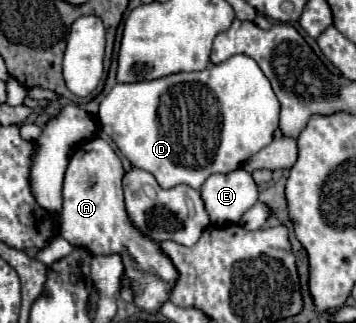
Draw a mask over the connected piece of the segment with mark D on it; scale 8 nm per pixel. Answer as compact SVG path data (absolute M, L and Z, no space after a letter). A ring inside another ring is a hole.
M233 55L227 61L219 63L219 65L207 65L207 69L203 71L193 71L193 73L175 73L169 77L161 77L155 81L139 81L139 83L117 83L109 95L105 95L105 103L101 101L99 105L99 121L103 131L115 141L117 149L131 161L133 167L149 171L157 183L165 189L173 189L175 185L189 185L193 189L199 189L203 185L203 181L209 175L215 173L229 173L235 171L247 157L255 155L257 151L261 151L263 147L267 147L273 141L273 133L277 131L277 123L279 123L279 101L271 89L269 79L263 75L263 71L259 69L259 65L247 57L247 55Z

